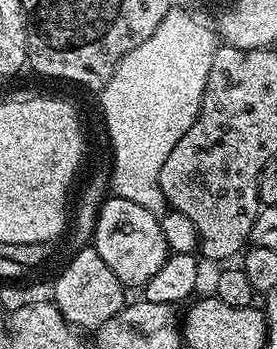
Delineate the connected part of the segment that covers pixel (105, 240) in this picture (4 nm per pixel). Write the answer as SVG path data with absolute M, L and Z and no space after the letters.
M108 197L103 200L99 216L93 246L97 253L101 253L101 261L117 273L124 288L142 289L149 277L165 265L169 254L165 245L165 233L161 233L159 224L160 216L149 209L141 209L141 205L133 201L125 201L118 197Z

